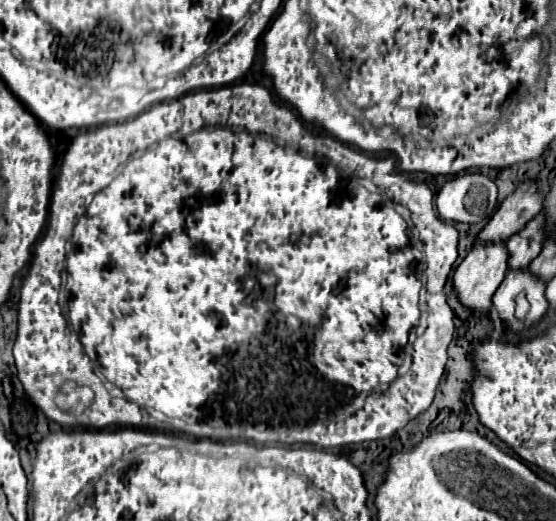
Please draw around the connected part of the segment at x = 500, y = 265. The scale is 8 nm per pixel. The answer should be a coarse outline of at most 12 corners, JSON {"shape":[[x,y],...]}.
{"shape":[[504,243],[474,247],[452,289],[472,315],[486,315],[504,279]]}

